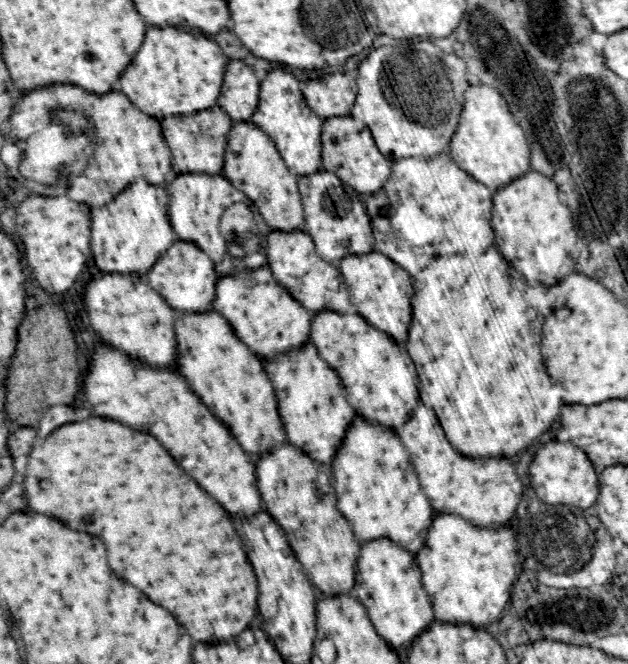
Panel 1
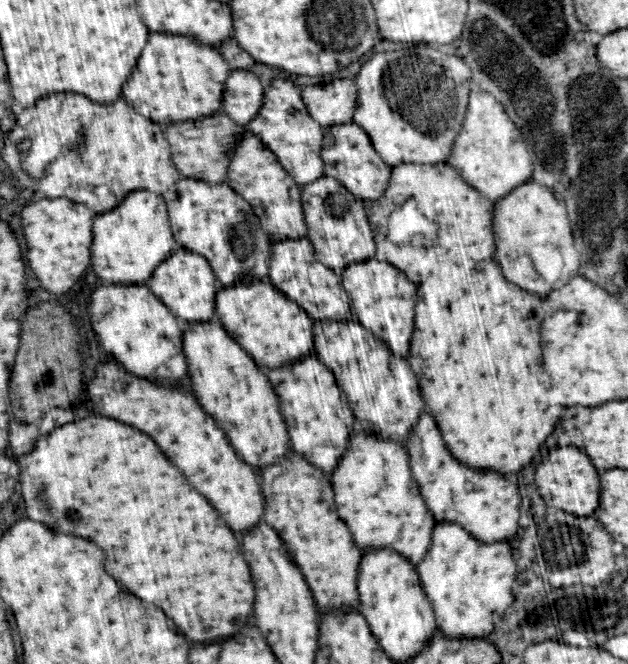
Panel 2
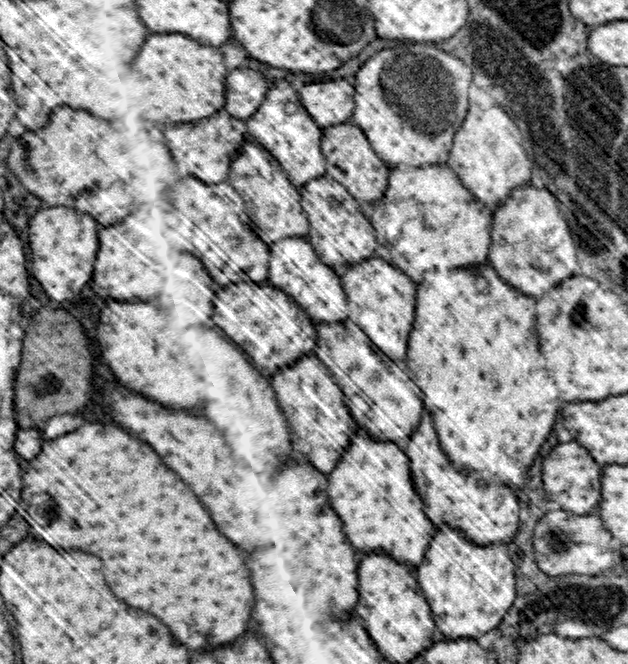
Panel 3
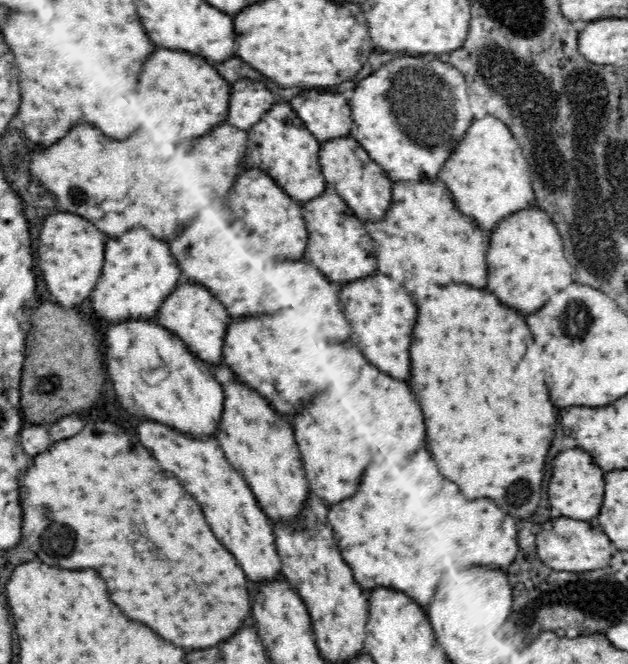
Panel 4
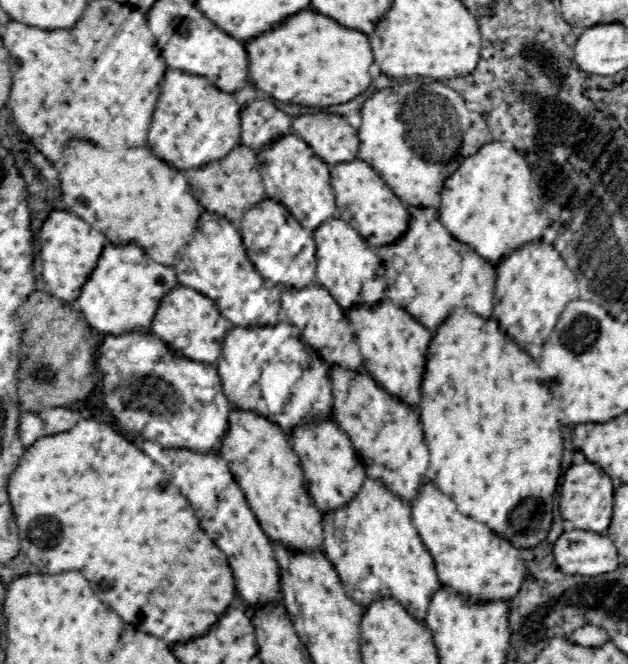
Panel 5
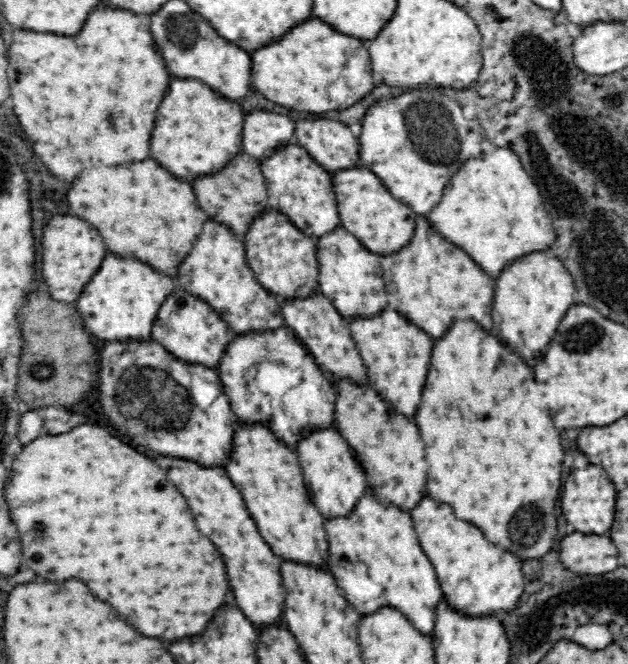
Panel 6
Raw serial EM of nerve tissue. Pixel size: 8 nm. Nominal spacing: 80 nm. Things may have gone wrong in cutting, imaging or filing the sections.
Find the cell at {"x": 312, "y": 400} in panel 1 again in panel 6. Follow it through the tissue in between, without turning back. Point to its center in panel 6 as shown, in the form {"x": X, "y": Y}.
{"x": 335, "y": 482}

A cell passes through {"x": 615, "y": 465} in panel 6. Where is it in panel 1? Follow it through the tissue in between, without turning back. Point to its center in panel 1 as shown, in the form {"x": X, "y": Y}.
{"x": 618, "y": 431}

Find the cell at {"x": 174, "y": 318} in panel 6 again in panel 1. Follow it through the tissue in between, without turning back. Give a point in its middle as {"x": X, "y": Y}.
{"x": 185, "y": 277}

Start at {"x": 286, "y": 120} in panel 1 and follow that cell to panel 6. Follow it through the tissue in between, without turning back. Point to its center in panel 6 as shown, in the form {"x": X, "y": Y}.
{"x": 297, "y": 186}

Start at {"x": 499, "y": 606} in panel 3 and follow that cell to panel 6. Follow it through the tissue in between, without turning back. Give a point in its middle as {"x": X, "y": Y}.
{"x": 472, "y": 654}

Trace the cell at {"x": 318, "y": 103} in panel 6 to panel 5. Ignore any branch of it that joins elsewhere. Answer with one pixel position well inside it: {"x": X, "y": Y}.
{"x": 311, "y": 61}

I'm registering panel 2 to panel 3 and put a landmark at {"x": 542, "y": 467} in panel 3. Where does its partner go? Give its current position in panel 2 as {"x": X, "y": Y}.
{"x": 544, "y": 475}

